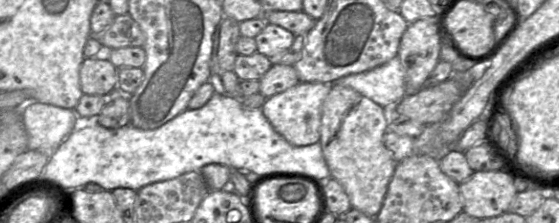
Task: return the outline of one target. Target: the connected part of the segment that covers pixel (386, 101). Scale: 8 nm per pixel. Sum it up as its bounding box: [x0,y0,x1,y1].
[333,56,406,108]

